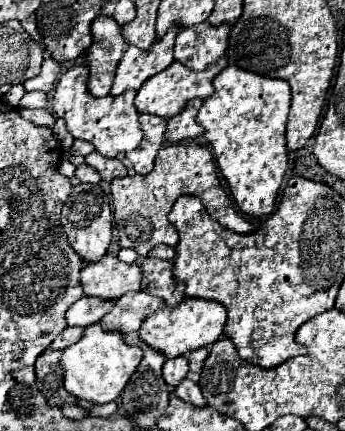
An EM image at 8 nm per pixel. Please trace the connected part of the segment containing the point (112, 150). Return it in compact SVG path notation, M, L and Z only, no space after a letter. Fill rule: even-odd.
M79 65L59 77L51 99L55 115L65 121L69 133L75 139L93 143L95 149L105 157L117 157L119 153L133 151L135 147L139 147L139 141L143 139L143 131L139 127L139 113L133 105L133 99L137 93L125 91L119 97L107 95L103 99L95 99L87 91L87 75L89 75L89 69L85 65Z

